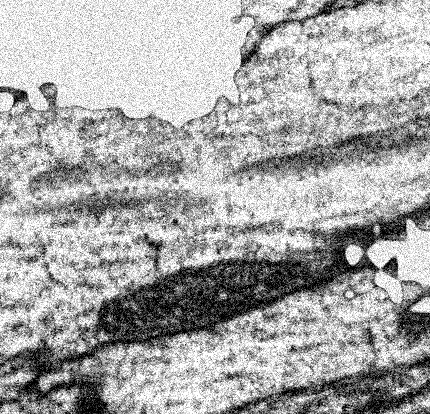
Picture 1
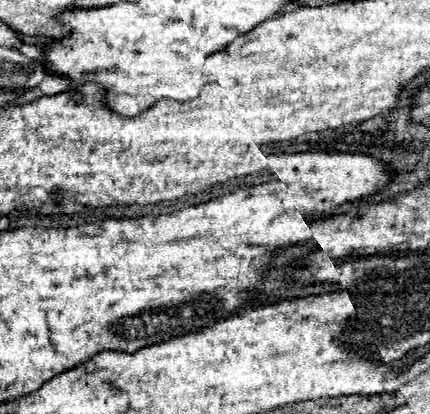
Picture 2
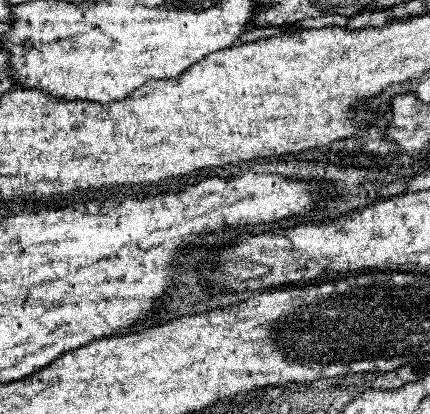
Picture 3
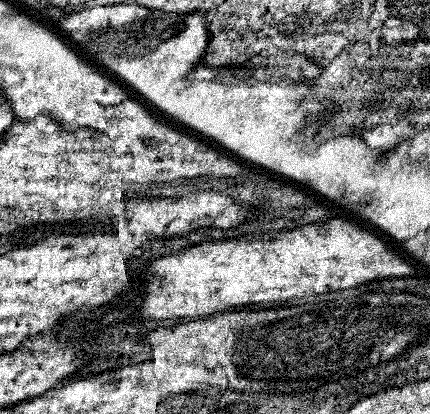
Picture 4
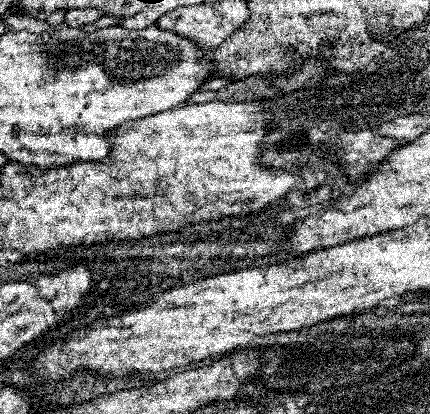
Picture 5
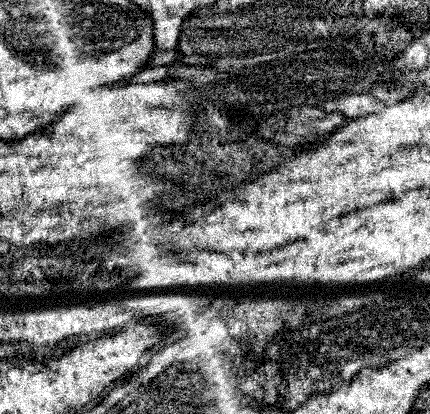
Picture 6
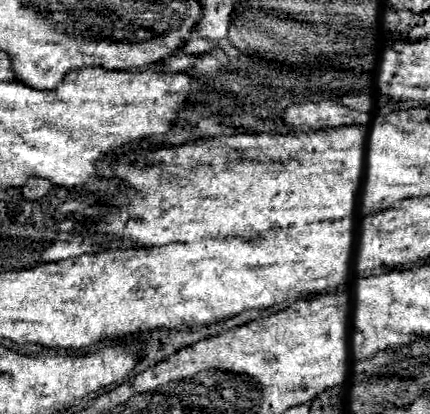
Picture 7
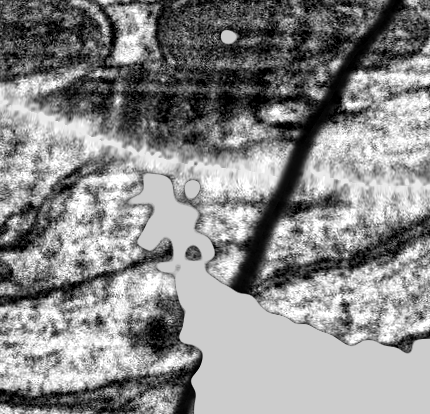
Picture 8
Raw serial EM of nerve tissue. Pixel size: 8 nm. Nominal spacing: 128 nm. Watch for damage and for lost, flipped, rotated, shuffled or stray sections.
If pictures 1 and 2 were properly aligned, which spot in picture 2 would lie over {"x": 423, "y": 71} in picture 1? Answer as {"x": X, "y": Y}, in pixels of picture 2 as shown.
{"x": 423, "y": 58}

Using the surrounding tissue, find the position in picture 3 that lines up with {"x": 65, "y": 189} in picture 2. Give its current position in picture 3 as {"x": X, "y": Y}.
{"x": 57, "y": 177}

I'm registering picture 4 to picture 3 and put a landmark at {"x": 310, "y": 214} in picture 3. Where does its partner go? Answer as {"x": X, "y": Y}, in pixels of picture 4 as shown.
{"x": 314, "y": 224}

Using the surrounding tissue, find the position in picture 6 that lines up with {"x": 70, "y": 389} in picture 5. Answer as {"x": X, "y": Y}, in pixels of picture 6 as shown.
{"x": 43, "y": 326}

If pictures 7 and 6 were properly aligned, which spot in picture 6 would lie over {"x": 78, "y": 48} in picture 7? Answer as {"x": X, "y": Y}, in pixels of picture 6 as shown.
{"x": 25, "y": 91}

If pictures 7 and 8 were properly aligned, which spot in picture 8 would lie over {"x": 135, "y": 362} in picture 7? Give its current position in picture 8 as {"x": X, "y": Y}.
{"x": 133, "y": 390}

